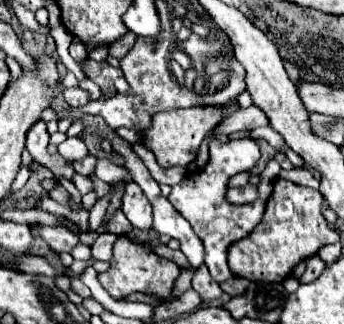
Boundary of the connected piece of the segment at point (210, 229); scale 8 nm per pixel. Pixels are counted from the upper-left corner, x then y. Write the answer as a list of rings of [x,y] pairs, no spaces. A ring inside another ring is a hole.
[[[236,139],[226,143],[216,141],[216,153],[210,159],[210,163],[204,167],[204,171],[188,173],[178,185],[172,187],[168,196],[168,201],[174,205],[174,209],[192,225],[194,233],[200,237],[206,251],[204,265],[208,267],[212,279],[218,283],[234,277],[232,271],[228,271],[228,263],[226,263],[228,247],[234,241],[248,237],[254,231],[254,227],[262,221],[266,211],[266,199],[256,199],[254,203],[248,205],[232,205],[226,199],[230,177],[252,169],[258,163],[258,159],[260,159],[260,149],[252,139]]]

